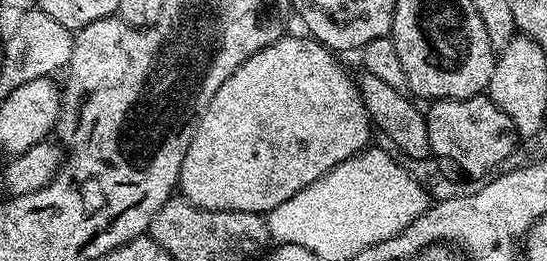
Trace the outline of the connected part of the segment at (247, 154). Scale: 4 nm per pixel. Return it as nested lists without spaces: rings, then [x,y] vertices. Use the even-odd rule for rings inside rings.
[[[290,35],[274,41],[266,49],[254,53],[254,57],[250,57],[245,63],[238,65],[238,69],[234,69],[234,73],[230,73],[230,77],[226,77],[226,81],[222,81],[218,93],[214,93],[214,97],[210,97],[206,109],[196,120],[194,137],[190,141],[190,149],[186,149],[186,161],[182,161],[178,184],[179,194],[183,198],[189,199],[196,207],[211,211],[267,213],[278,205],[282,205],[282,201],[290,201],[290,197],[294,197],[294,193],[302,193],[302,189],[306,189],[306,185],[314,185],[314,181],[318,181],[318,177],[322,177],[330,169],[334,169],[334,165],[346,161],[351,155],[357,155],[359,151],[365,150],[373,142],[372,117],[368,114],[363,97],[360,96],[357,80],[348,76],[347,69],[336,60],[339,58],[327,47],[323,47],[321,43],[317,43],[311,37],[299,39],[296,35]]]

